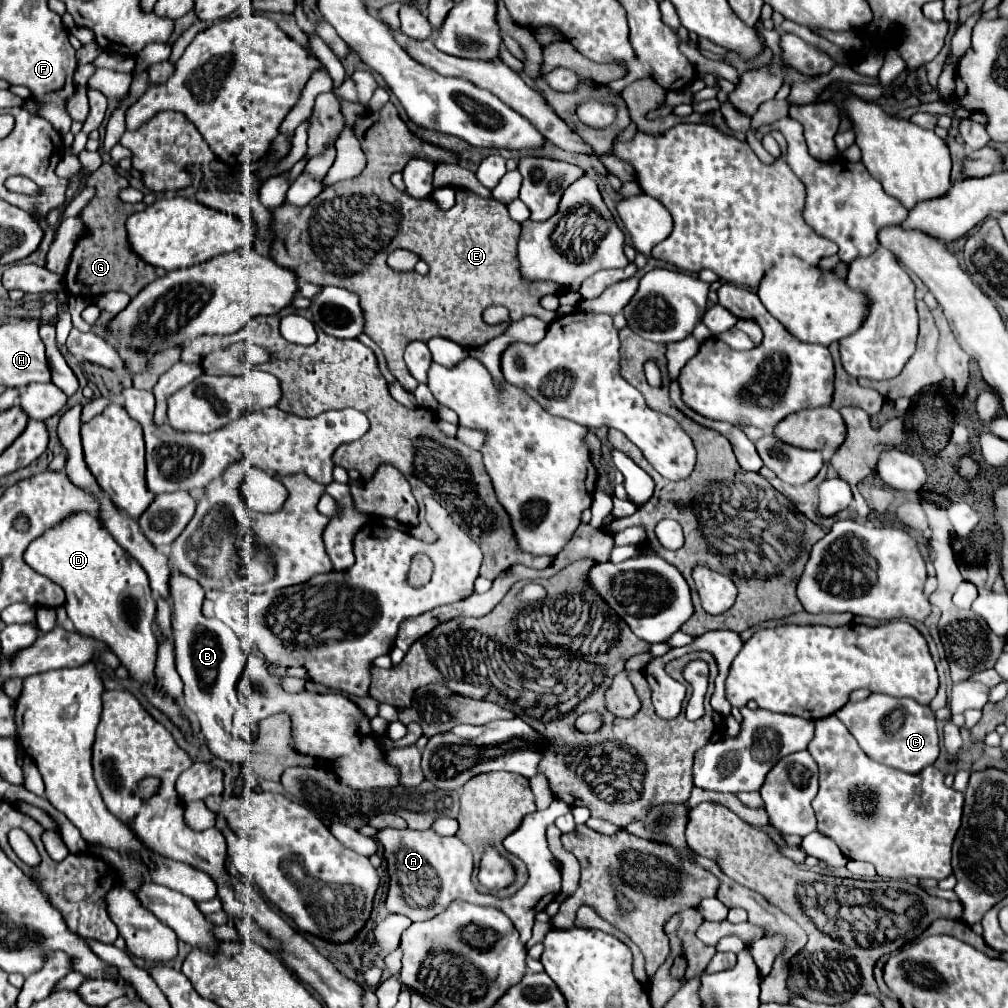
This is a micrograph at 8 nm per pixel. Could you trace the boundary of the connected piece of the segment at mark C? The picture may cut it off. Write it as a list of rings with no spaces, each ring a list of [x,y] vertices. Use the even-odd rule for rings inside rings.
[[[873,692],[863,702],[845,704],[835,712],[835,716],[847,726],[847,730],[859,742],[861,750],[885,766],[903,770],[907,774],[917,774],[931,766],[939,756],[935,716],[929,706],[923,706],[913,698],[895,698],[889,694]]]

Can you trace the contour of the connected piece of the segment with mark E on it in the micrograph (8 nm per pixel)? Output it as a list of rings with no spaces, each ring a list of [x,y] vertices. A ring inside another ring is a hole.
[[[387,102],[379,112],[367,112],[365,116],[357,118],[353,128],[357,140],[361,142],[361,150],[365,152],[367,166],[353,180],[343,180],[329,186],[325,190],[325,196],[321,192],[305,208],[293,208],[289,204],[275,208],[273,230],[277,234],[277,240],[271,246],[271,256],[279,266],[295,272],[301,282],[311,282],[317,286],[339,286],[355,292],[361,300],[365,334],[383,350],[389,372],[399,380],[403,388],[413,392],[419,382],[409,374],[403,362],[405,346],[411,340],[431,340],[433,336],[441,336],[451,338],[463,348],[483,346],[497,334],[503,334],[503,330],[507,328],[507,322],[495,326],[485,324],[483,312],[489,306],[505,306],[509,314],[545,314],[539,300],[545,294],[559,294],[561,288],[553,282],[535,282],[529,286],[521,282],[521,276],[517,274],[517,240],[521,234],[521,224],[509,218],[505,204],[493,198],[481,198],[469,190],[457,190],[455,206],[449,210],[441,210],[433,202],[433,198],[413,198],[407,192],[399,192],[389,180],[393,172],[403,170],[403,158],[405,164],[415,156],[431,162],[457,162],[457,152],[417,138],[399,118],[399,112],[391,102]],[[397,248],[423,254],[423,260],[429,264],[429,274],[419,276],[417,272],[389,270],[387,256]]]

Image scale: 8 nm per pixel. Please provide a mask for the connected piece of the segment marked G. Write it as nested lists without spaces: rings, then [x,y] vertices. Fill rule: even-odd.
[[[101,164],[87,180],[87,188],[95,188],[95,196],[87,202],[87,206],[79,212],[79,218],[83,220],[85,234],[75,242],[71,262],[67,266],[67,272],[63,276],[63,286],[69,296],[83,296],[83,298],[95,298],[105,292],[125,292],[131,298],[149,282],[161,278],[165,270],[149,266],[141,262],[129,246],[125,244],[125,220],[143,210],[145,204],[125,204],[119,200],[119,190],[127,188],[129,182],[123,178],[113,164]]]

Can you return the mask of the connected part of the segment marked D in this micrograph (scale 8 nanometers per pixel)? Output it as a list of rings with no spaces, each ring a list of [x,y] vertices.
[[[73,512],[35,538],[23,558],[35,572],[47,576],[65,590],[65,610],[75,630],[83,636],[105,642],[105,646],[127,668],[129,678],[139,684],[143,696],[167,714],[191,744],[205,744],[201,734],[193,730],[185,706],[177,698],[167,696],[157,684],[157,638],[151,630],[155,620],[155,600],[151,596],[147,574],[141,564],[113,540],[101,522],[89,512]]]

